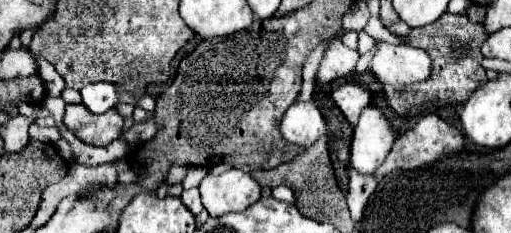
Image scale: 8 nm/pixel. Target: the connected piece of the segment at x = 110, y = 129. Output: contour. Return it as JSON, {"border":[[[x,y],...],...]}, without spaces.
{"border":[[[67,104],[63,120],[79,140],[93,146],[109,146],[121,136],[123,128],[123,116],[115,108],[99,116],[91,114],[83,104]]]}

